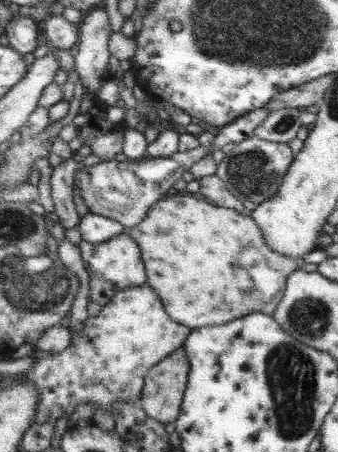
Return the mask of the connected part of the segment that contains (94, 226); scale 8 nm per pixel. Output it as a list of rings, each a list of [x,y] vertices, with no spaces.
[[[90,212],[79,219],[78,229],[82,233],[82,240],[92,243],[113,239],[127,231],[118,221]]]

